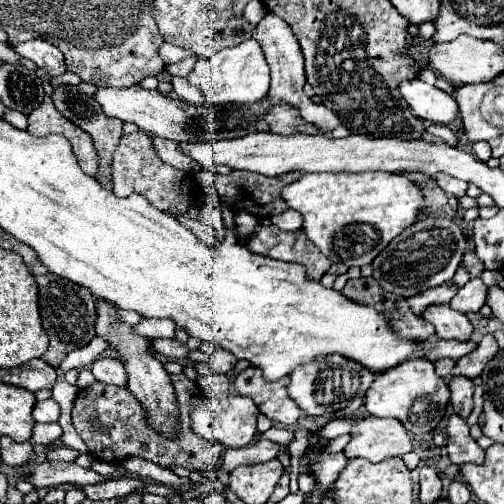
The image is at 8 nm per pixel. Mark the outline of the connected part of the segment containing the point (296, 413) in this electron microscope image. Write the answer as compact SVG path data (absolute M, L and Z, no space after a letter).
M255 366L245 368L235 378L235 390L241 396L251 398L257 408L273 422L293 426L301 416L301 408L287 394L287 378L269 382L263 378L263 372Z

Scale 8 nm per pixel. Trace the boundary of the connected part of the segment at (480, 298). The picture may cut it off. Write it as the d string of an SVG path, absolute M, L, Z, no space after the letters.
M471 278L465 286L457 290L449 306L461 314L479 312L479 308L485 304L485 298L487 298L487 286L479 278Z

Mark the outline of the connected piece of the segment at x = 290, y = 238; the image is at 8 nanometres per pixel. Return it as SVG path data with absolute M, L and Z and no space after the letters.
M257 226L251 236L243 240L245 248L283 262L297 262L307 268L307 278L319 282L329 270L331 262L317 250L317 246L305 236L303 230L283 232L277 226Z

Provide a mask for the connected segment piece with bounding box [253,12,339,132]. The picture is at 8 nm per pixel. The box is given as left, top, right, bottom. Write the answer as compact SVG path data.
M265 12L263 20L255 26L253 30L253 38L263 46L265 52L265 60L271 68L271 88L269 88L269 98L271 102L285 102L285 104L293 104L301 110L301 116L315 124L317 128L331 132L333 128L339 126L339 118L335 116L335 112L331 112L329 108L319 108L317 104L313 104L305 92L303 92L303 84L305 84L305 72L303 72L303 54L301 54L301 46L295 38L295 34L291 32L291 28L279 20L279 16Z

